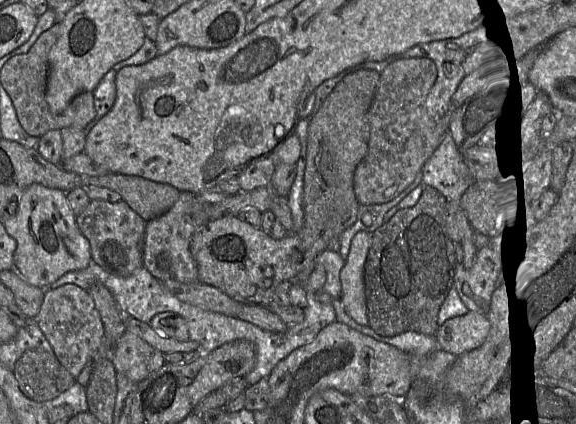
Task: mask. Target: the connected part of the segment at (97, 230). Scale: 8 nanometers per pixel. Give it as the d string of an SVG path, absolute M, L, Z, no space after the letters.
M122 199L111 203L92 200L86 209L76 216L76 224L90 243L91 258L107 273L128 277L143 267L143 240L146 221Z

